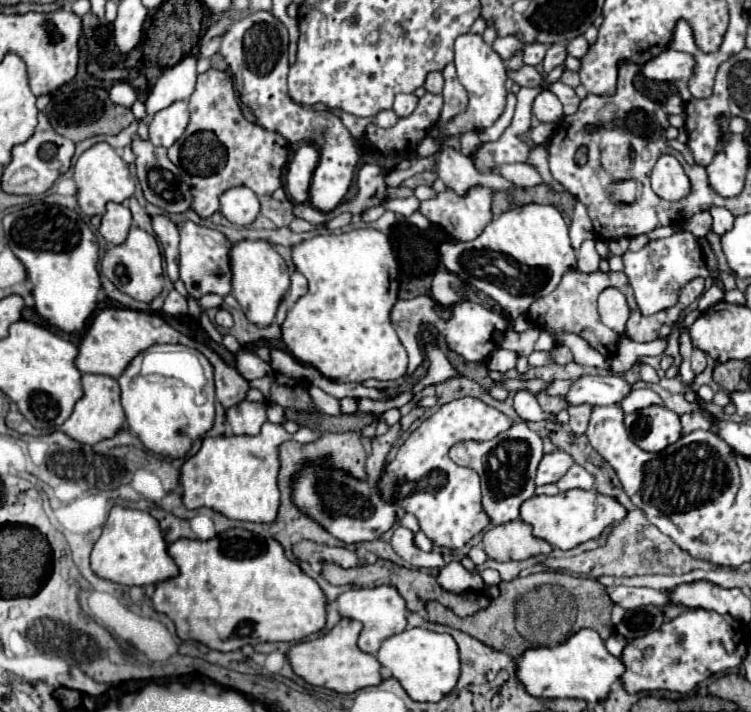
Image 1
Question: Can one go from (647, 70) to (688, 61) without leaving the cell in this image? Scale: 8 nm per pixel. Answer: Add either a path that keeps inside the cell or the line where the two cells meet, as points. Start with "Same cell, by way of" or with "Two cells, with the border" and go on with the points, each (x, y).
Same cell, by way of (670, 62)

